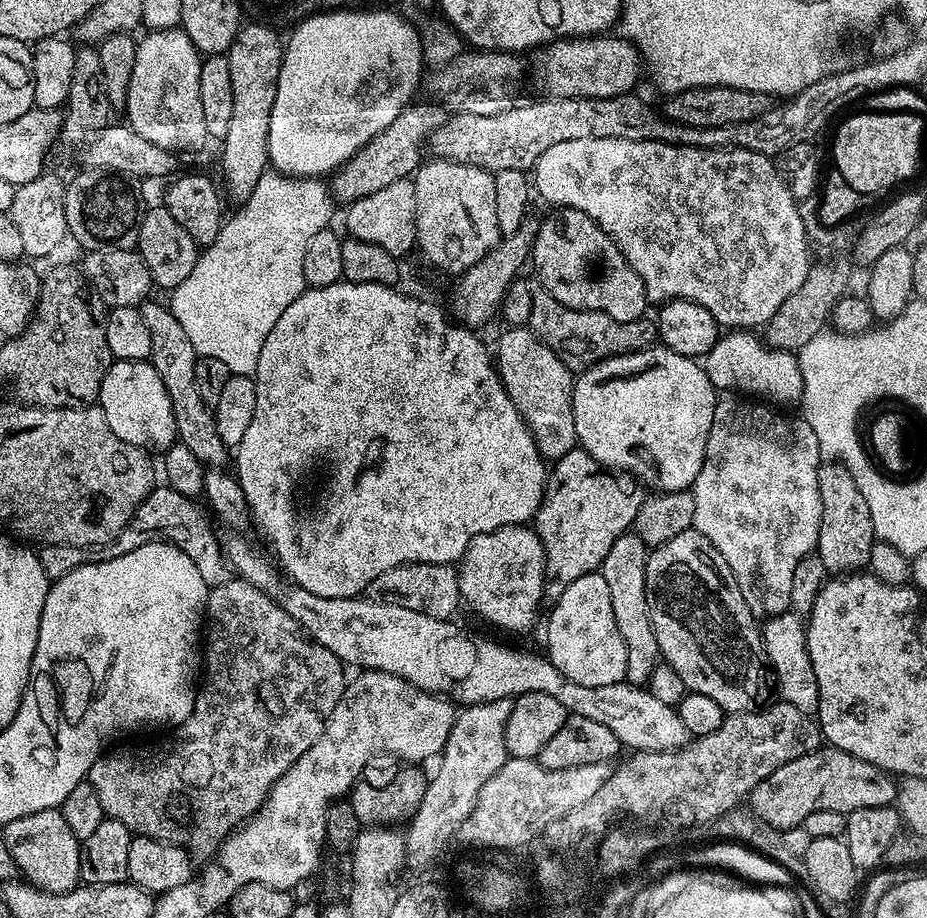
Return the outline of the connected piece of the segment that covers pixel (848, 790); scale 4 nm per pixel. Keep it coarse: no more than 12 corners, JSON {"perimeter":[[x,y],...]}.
{"perimeter":[[817,746],[750,793],[762,822],[785,830],[814,810],[887,808],[883,768]]}

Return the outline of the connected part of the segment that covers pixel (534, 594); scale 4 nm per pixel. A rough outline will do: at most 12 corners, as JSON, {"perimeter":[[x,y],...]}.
{"perimeter":[[523,524],[458,561],[460,599],[508,632],[536,624],[544,547]]}

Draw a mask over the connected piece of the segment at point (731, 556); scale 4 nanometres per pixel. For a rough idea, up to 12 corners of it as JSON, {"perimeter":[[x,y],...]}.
{"perimeter":[[717,399],[692,527],[746,606],[792,607],[816,551],[810,422]]}

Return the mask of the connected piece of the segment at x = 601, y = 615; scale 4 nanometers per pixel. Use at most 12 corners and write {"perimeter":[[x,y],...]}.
{"perimeter":[[599,572],[559,589],[546,655],[578,686],[614,686],[626,642]]}

